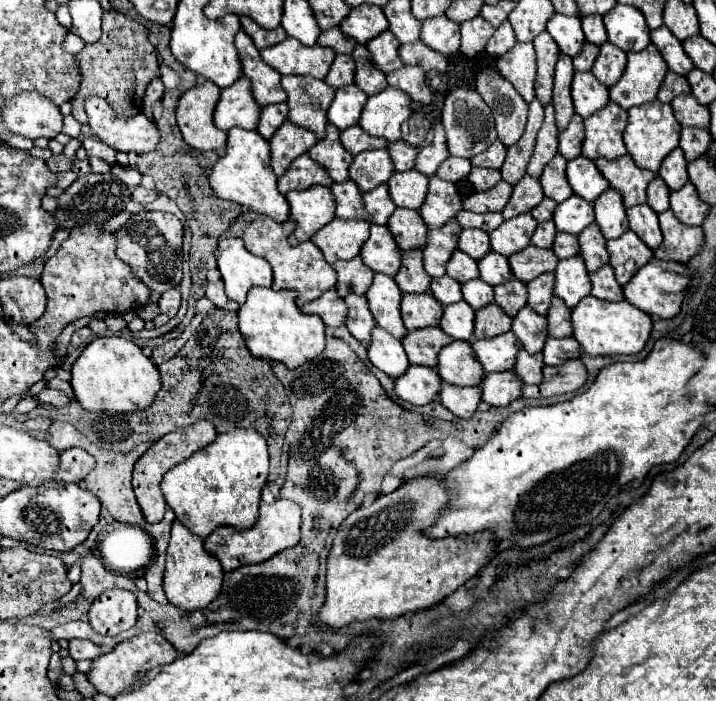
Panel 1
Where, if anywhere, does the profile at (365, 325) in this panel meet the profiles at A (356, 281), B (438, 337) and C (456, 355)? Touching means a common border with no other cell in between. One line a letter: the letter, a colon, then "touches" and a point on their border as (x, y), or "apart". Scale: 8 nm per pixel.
A: touches (354, 293)
B: apart
C: apart

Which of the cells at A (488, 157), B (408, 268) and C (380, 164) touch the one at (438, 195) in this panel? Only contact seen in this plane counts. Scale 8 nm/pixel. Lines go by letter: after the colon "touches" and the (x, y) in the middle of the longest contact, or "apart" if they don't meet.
A: apart
B: apart
C: apart

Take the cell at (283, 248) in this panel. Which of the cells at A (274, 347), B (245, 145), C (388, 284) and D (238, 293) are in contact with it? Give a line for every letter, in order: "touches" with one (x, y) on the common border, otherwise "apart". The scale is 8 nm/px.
A: touches (289, 289)
B: touches (274, 219)
C: apart
D: touches (262, 257)

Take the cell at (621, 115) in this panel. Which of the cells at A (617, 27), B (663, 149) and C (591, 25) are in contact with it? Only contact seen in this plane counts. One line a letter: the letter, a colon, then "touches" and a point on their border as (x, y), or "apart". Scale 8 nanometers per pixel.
A: apart
B: touches (623, 132)
C: apart

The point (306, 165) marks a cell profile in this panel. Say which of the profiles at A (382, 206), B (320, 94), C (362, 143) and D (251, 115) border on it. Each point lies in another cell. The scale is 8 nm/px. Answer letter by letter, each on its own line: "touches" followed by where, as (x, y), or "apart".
A: apart
B: apart
C: apart
D: apart

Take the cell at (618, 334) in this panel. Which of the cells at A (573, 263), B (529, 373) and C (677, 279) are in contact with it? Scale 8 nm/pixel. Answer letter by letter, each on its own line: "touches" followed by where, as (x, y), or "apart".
A: touches (580, 301)
B: apart
C: touches (639, 307)

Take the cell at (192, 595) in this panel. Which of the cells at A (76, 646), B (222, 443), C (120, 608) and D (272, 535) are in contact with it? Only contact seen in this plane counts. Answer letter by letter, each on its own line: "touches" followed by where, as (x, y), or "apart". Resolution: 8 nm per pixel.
A: apart
B: touches (189, 529)
C: apart
D: touches (213, 556)

